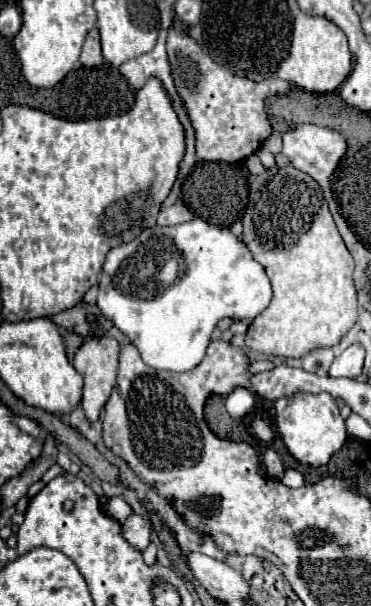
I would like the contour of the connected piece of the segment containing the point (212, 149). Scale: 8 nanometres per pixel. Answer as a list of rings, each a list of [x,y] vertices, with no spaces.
[[[170,26],[166,52],[176,90],[196,132],[198,160],[234,164],[252,156],[272,130],[268,114],[264,110],[264,98],[270,94],[288,92],[290,84],[286,80],[254,82],[242,76],[234,76],[230,70],[214,64],[214,60],[210,60],[202,46],[176,26]]]

